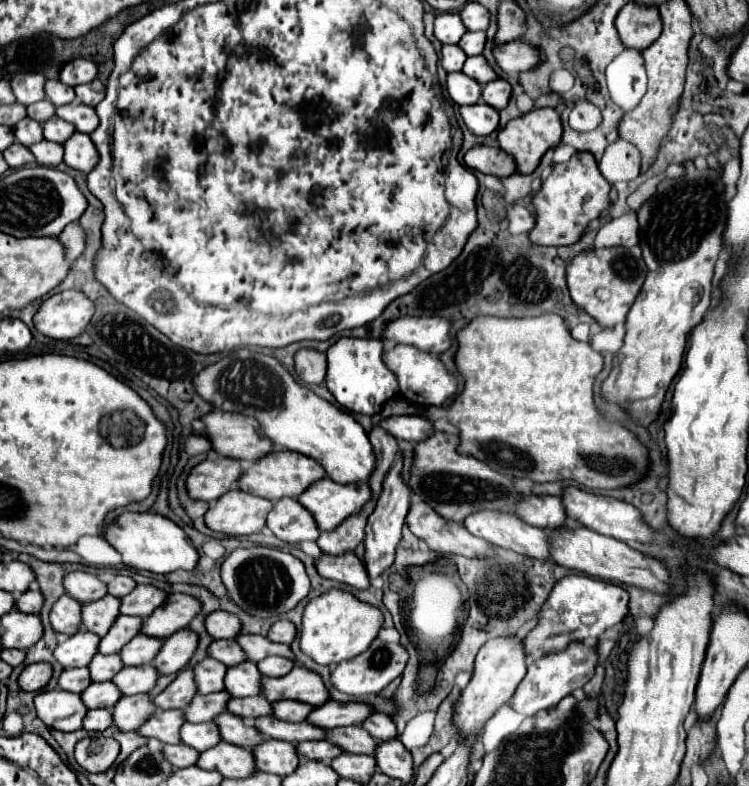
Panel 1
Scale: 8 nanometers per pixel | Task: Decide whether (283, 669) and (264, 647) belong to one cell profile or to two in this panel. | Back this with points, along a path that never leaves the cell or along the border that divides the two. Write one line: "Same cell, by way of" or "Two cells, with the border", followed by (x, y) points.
Two cells, with the border (257, 664), (262, 659), (265, 659), (270, 655), (279, 655), (282, 657), (287, 657), (289, 660), (293, 660)

